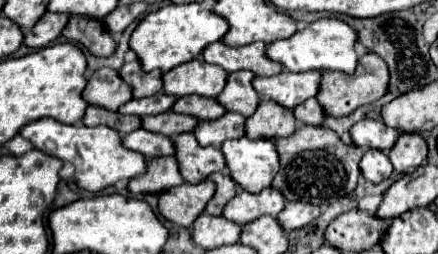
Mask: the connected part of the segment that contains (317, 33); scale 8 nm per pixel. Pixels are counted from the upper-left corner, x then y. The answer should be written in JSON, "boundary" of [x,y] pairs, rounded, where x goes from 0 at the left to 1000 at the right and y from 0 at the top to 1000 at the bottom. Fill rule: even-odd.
{"boundary":[[[731,75],[708,91],[699,114],[671,130],[658,154],[635,154],[612,177],[607,224],[648,256],[653,280],[708,280],[708,272],[758,272],[804,287],[817,248],[817,217],[808,209],[813,130],[776,75]]]}

